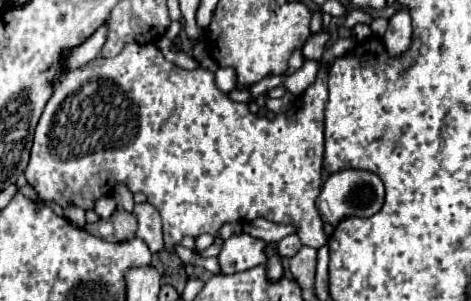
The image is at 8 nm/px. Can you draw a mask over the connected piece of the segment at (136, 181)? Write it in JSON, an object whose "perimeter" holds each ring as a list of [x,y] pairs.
{"perimeter":[[[129,43],[117,57],[97,57],[61,77],[35,129],[31,161],[25,169],[27,183],[37,191],[43,205],[57,203],[63,209],[75,205],[85,211],[121,183],[131,193],[141,191],[161,213],[165,251],[169,253],[185,235],[217,235],[225,223],[249,223],[257,217],[297,225],[301,243],[319,249],[327,243],[315,205],[323,171],[327,69],[329,65],[319,67],[315,83],[303,91],[291,115],[277,115],[269,123],[267,117],[257,119],[245,103],[233,103],[227,93],[219,91],[211,71],[181,69],[167,61],[155,45]]]}

